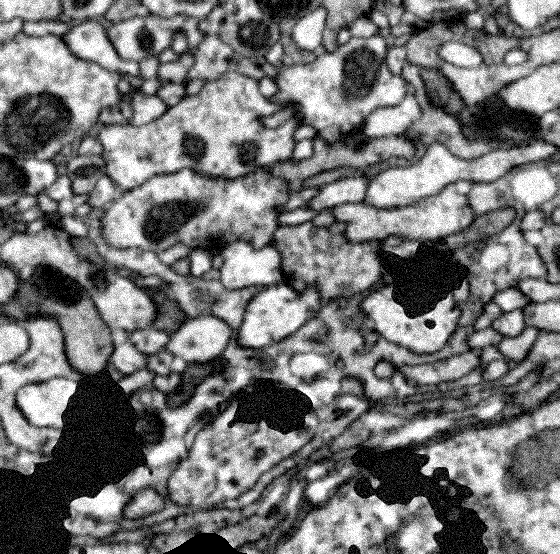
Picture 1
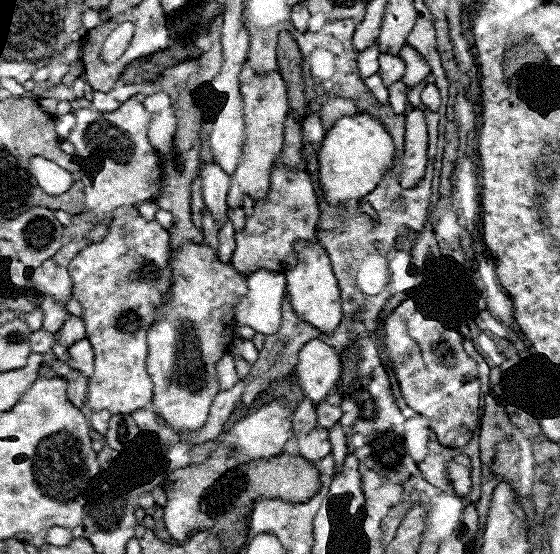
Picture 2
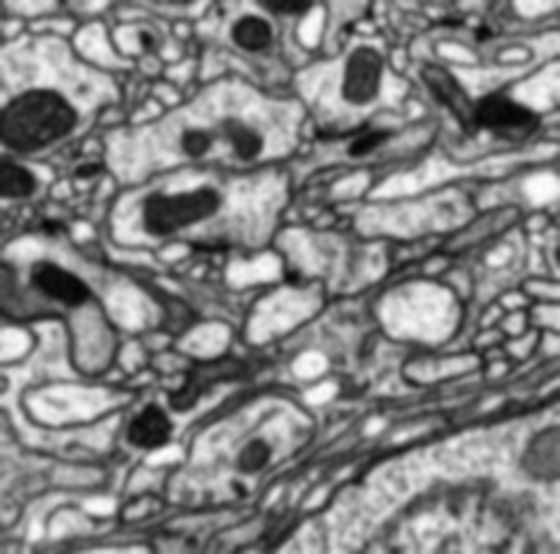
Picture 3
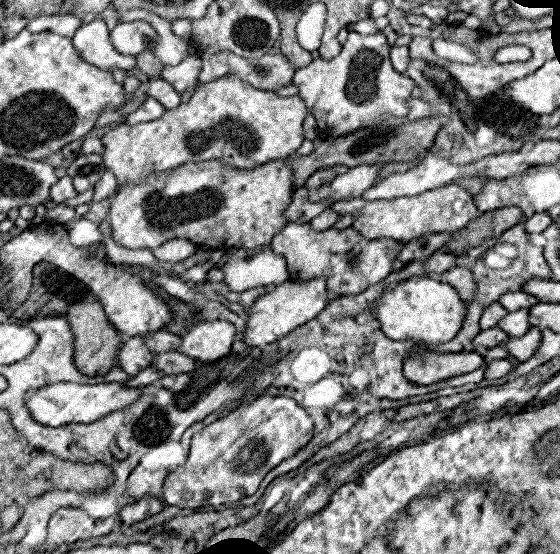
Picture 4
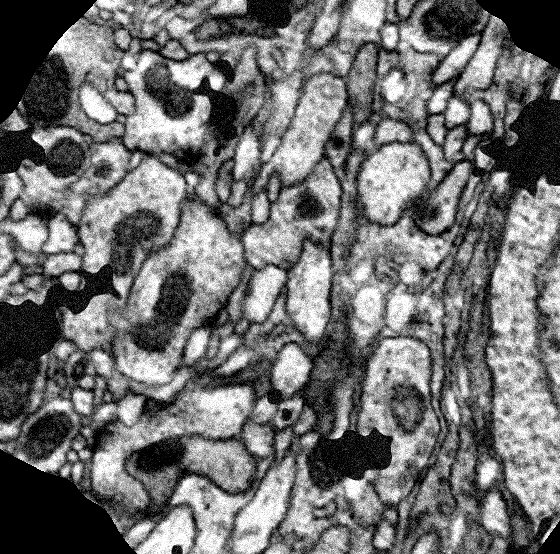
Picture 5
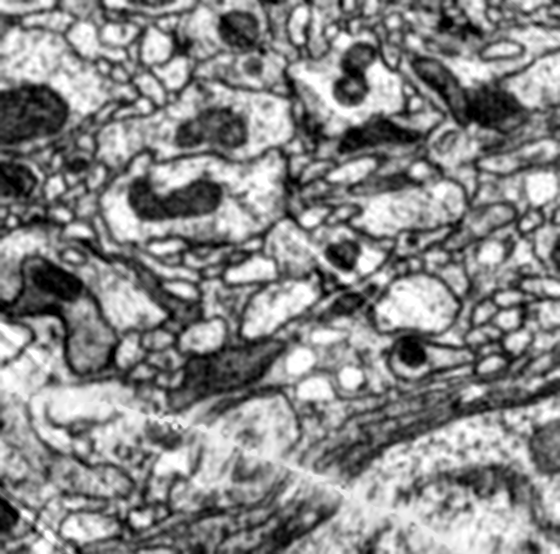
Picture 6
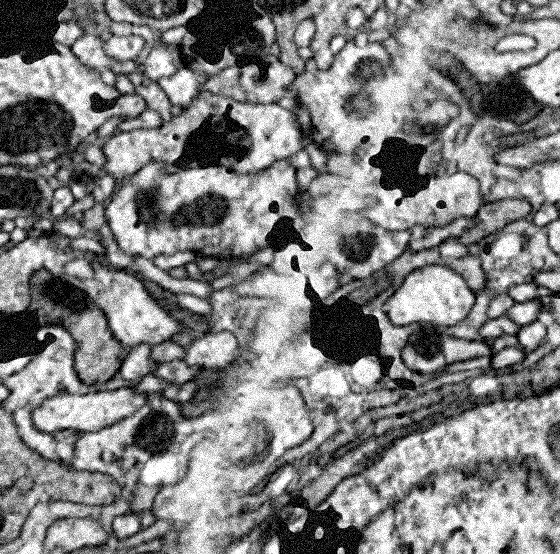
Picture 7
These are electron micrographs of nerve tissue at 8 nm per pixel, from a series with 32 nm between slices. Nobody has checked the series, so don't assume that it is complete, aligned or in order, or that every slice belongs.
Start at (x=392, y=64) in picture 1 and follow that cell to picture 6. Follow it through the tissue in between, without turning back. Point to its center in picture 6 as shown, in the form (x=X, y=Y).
(x=391, y=53)

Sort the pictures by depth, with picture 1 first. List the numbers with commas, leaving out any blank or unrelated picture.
1, 2, 3, 4, 5, 6, 7

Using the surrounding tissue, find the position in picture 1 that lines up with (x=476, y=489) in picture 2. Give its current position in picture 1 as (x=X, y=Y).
(x=133, y=526)

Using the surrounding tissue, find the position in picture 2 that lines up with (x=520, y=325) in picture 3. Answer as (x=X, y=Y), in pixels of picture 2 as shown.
(x=395, y=61)

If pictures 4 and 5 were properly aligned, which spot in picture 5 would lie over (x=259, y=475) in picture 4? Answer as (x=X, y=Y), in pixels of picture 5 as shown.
(x=428, y=411)

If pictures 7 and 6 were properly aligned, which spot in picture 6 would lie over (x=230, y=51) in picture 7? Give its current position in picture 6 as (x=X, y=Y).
(x=224, y=38)

